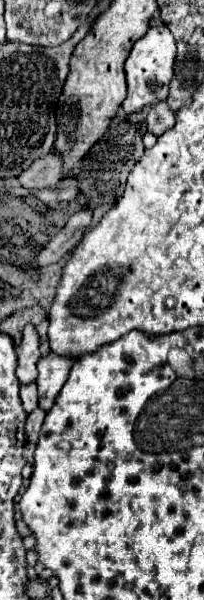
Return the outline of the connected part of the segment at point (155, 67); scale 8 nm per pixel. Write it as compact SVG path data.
M160 24L152 26L134 46L132 52L124 64L126 70L126 82L128 82L128 96L122 104L122 110L126 114L130 112L140 112L146 104L156 104L166 100L170 76L174 76L174 54L176 54L176 44L172 32Z

